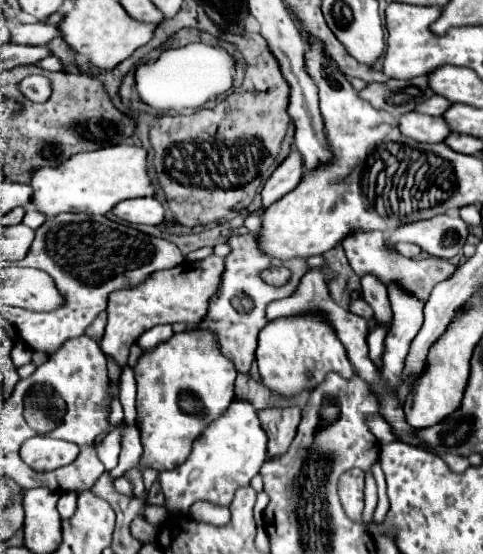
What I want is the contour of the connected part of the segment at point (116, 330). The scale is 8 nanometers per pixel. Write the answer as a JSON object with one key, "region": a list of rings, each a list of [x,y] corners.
{"region":[[[210,255],[202,261],[184,261],[182,265],[166,271],[158,271],[150,275],[144,283],[132,287],[132,289],[120,289],[110,293],[108,299],[108,325],[104,339],[100,341],[100,347],[106,355],[114,357],[120,367],[126,365],[130,345],[150,327],[160,323],[200,323],[208,313],[208,301],[218,289],[218,279],[222,273],[222,257]]]}

